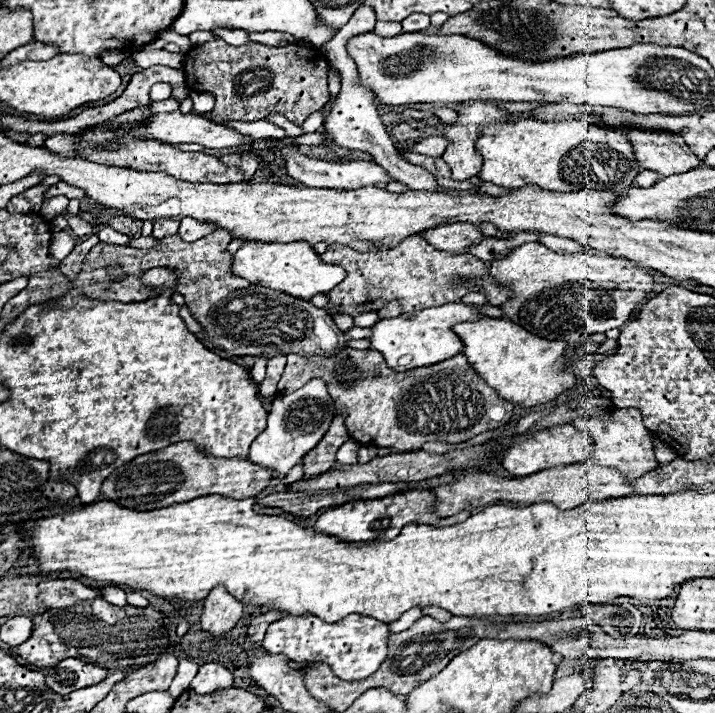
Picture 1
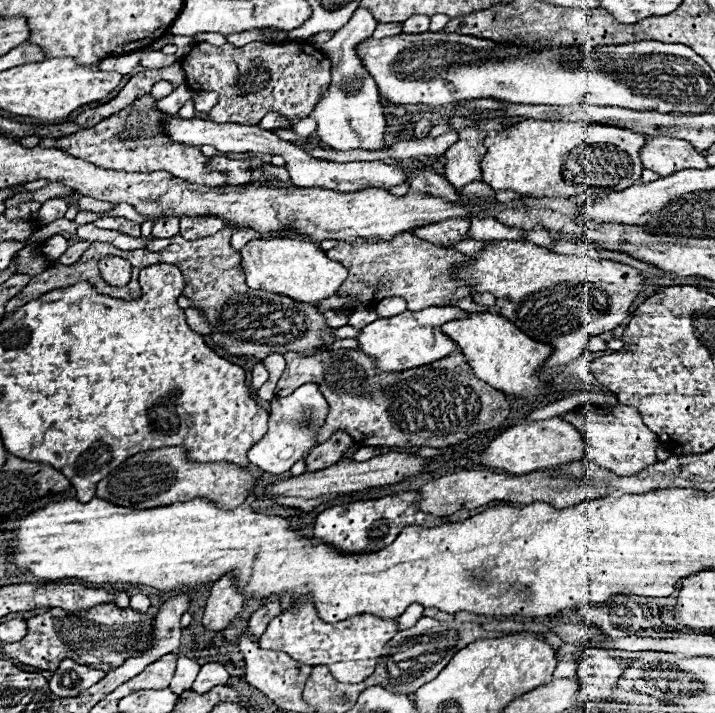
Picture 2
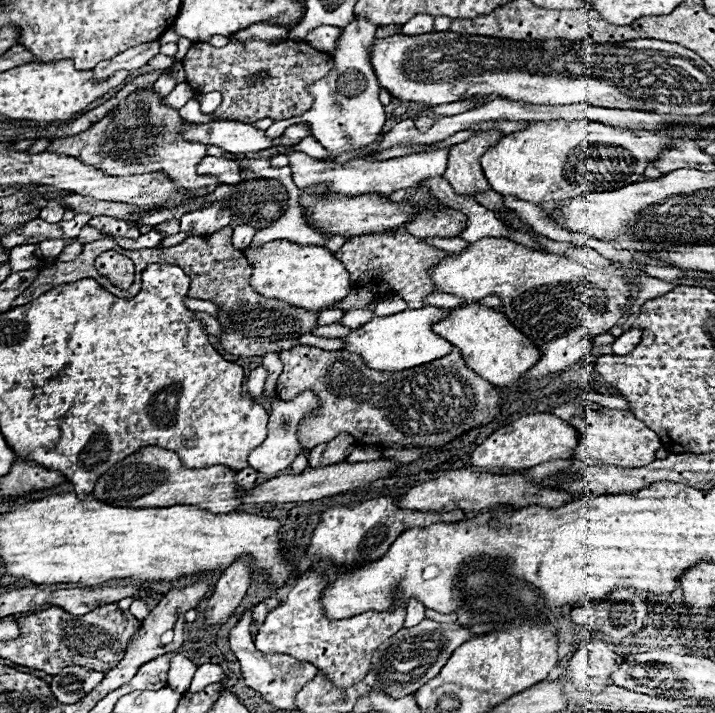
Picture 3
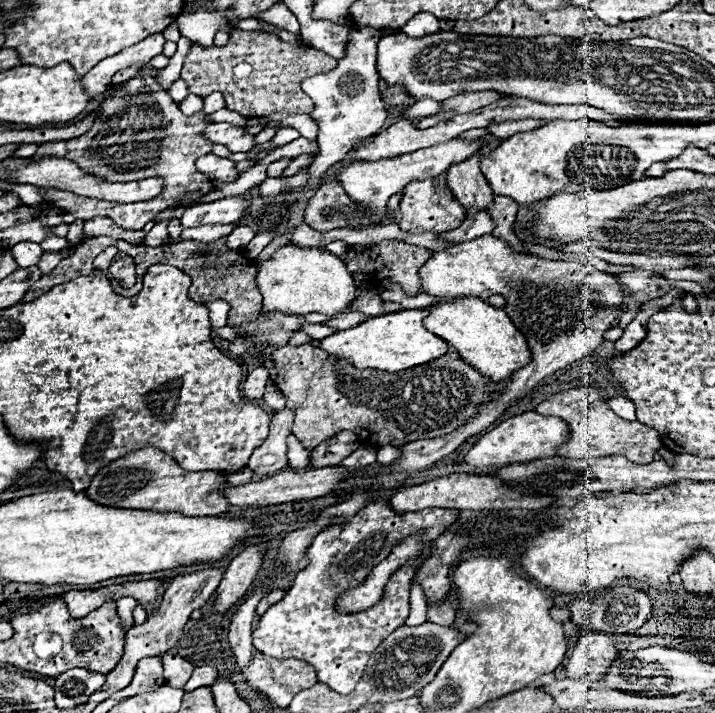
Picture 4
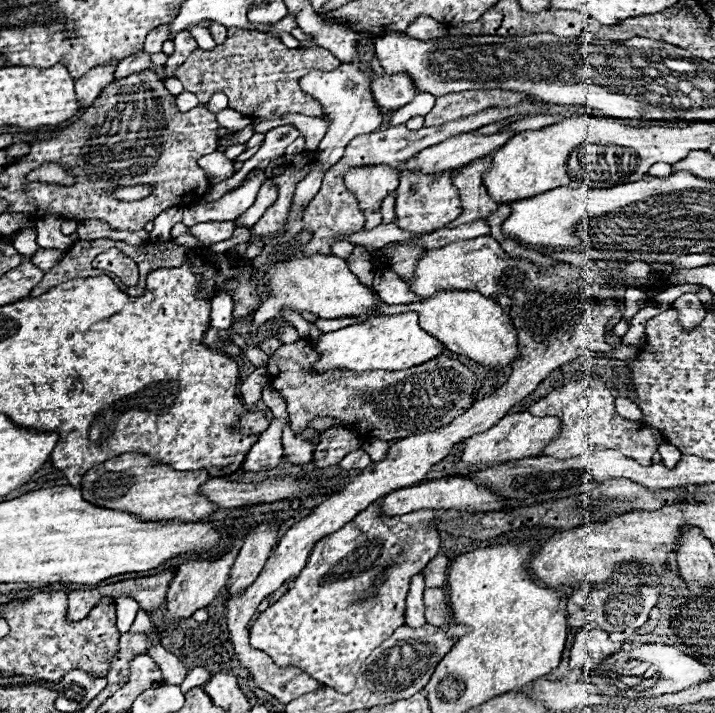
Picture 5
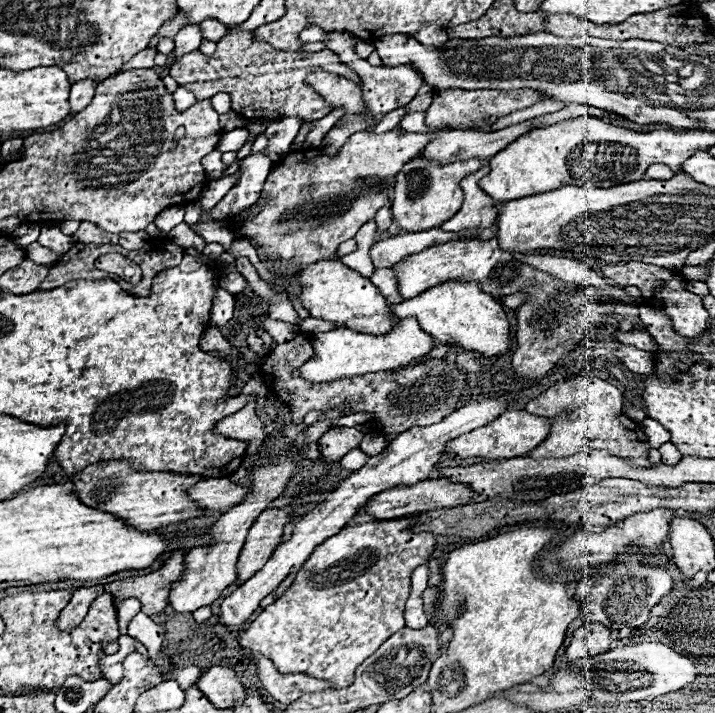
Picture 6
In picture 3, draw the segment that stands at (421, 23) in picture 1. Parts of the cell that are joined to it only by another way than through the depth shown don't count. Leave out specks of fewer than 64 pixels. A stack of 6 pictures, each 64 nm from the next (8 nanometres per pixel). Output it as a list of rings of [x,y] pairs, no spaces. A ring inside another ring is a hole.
[[[418,14],[402,26],[402,34],[406,36],[420,36],[428,32],[434,32],[434,18],[430,14]]]

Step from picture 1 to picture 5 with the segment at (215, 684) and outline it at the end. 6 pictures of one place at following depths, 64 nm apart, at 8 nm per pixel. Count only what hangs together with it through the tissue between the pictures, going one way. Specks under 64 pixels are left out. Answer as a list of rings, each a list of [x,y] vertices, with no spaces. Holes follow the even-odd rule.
[[[198,666],[198,668],[188,670],[188,674],[186,674],[184,682],[182,682],[182,692],[188,692],[188,690],[192,690],[196,686],[202,686],[206,682],[206,678],[210,678],[210,672],[206,668]]]

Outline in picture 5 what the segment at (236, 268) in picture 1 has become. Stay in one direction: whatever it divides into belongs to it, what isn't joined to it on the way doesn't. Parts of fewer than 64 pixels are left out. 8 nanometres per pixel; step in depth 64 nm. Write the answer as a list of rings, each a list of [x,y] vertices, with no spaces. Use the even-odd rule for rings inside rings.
[[[294,254],[288,256],[282,262],[276,262],[270,266],[264,274],[264,284],[266,290],[270,292],[268,298],[262,302],[262,306],[256,310],[254,320],[252,320],[252,338],[256,336],[258,328],[274,318],[280,310],[290,308],[294,312],[312,312],[318,318],[346,318],[346,316],[356,316],[356,324],[366,320],[366,316],[374,316],[374,308],[380,302],[378,294],[366,286],[360,284],[358,278],[348,270],[346,262],[338,256],[302,256]]]

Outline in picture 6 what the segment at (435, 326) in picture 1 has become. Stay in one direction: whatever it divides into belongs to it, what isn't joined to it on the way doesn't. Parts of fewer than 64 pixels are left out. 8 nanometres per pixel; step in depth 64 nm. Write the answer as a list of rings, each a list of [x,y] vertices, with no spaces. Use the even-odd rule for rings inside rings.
[[[396,318],[396,326],[388,336],[358,334],[348,328],[336,328],[330,332],[318,332],[314,340],[314,356],[302,364],[300,376],[308,382],[334,382],[346,376],[362,376],[380,370],[392,370],[428,354],[434,348],[434,338],[426,334],[414,318]]]

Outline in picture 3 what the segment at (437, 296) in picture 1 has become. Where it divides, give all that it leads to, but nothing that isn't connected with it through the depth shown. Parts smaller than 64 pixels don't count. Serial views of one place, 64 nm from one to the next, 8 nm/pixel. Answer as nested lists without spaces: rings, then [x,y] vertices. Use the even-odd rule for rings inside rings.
[[[400,228],[396,234],[350,238],[338,252],[334,252],[334,256],[350,272],[354,286],[362,286],[376,296],[394,292],[408,302],[408,308],[422,308],[422,300],[434,292],[434,284],[430,282],[428,270],[430,266],[440,262],[446,252],[424,244],[420,238],[414,238]]]

